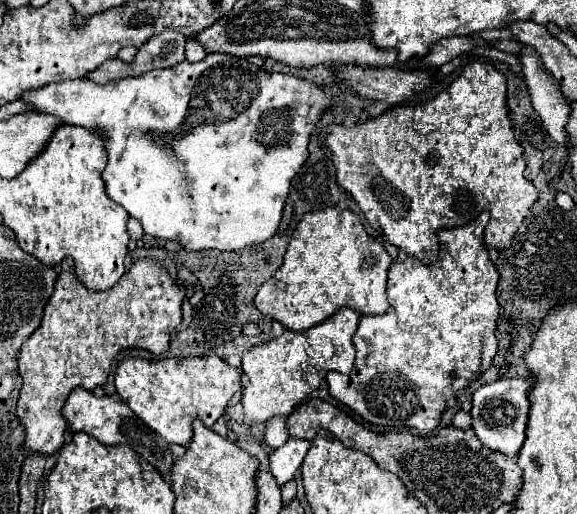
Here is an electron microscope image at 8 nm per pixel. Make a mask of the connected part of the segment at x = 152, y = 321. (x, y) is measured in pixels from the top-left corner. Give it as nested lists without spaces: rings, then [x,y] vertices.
[[[138,258],[130,270],[110,288],[110,290],[104,290],[104,292],[96,292],[96,290],[90,290],[86,288],[78,278],[76,278],[76,272],[74,272],[74,260],[62,260],[60,262],[60,272],[58,272],[58,278],[56,278],[56,284],[54,284],[54,294],[52,298],[48,300],[46,308],[44,308],[44,318],[40,322],[40,326],[36,328],[36,332],[26,340],[26,344],[22,344],[22,350],[20,350],[20,356],[18,356],[18,372],[22,376],[22,390],[20,390],[20,400],[18,400],[18,408],[16,408],[16,414],[18,418],[22,420],[22,424],[26,426],[26,442],[24,442],[24,448],[28,452],[42,452],[42,454],[54,454],[62,448],[64,444],[64,432],[66,432],[66,422],[62,418],[62,406],[68,398],[68,394],[76,388],[76,386],[82,386],[82,388],[88,388],[88,390],[94,390],[96,386],[102,386],[110,374],[110,366],[112,366],[112,360],[116,358],[116,354],[122,350],[122,348],[144,348],[144,350],[150,350],[154,356],[162,354],[168,350],[168,342],[170,342],[170,334],[172,330],[182,322],[182,300],[186,298],[186,288],[184,286],[178,286],[178,282],[168,274],[168,270],[154,258]]]

